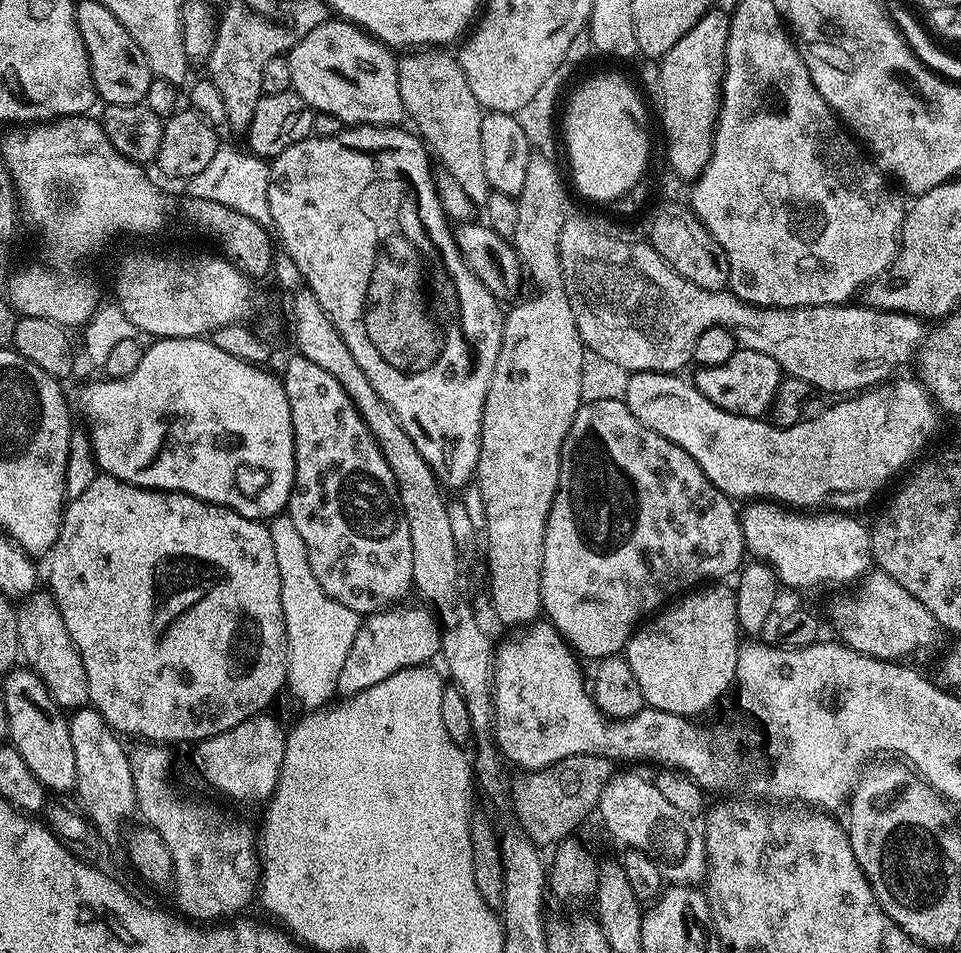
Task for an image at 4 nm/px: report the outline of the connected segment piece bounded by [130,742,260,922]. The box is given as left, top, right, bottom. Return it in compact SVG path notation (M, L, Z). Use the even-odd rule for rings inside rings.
M144 742L139 746L141 748L133 747L130 752L136 806L139 815L144 815L143 823L157 831L169 847L175 872L176 904L181 908L179 911L193 921L227 921L232 918L227 916L242 911L258 896L260 857L254 832L244 824L231 824L196 804L179 800L168 785L172 756L164 749L167 747L156 742Z

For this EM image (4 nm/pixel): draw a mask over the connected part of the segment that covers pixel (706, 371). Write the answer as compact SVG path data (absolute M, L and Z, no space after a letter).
M740 348L730 358L730 362L722 362L722 366L697 367L695 371L696 388L703 396L710 398L714 406L733 412L736 416L753 418L763 417L771 409L782 379L780 367L774 358L749 348Z

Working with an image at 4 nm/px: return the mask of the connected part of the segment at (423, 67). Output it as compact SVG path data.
M416 50L411 54L399 57L395 65L398 70L398 90L402 94L402 106L407 119L412 119L411 127L418 133L433 157L440 159L439 167L454 177L454 182L462 186L462 194L477 206L488 201L489 186L486 178L486 165L482 163L482 118L484 112L478 98L474 98L474 90L470 90L470 82L466 82L466 74L462 70L459 59L455 55L447 56L444 50Z

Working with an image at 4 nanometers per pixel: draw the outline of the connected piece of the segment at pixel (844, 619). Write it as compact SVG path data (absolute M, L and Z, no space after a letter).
M874 570L860 586L854 596L838 601L832 610L832 620L840 631L839 639L843 643L864 656L893 662L906 660L916 652L928 652L933 648L940 635L937 620L922 602L903 589L894 578Z

